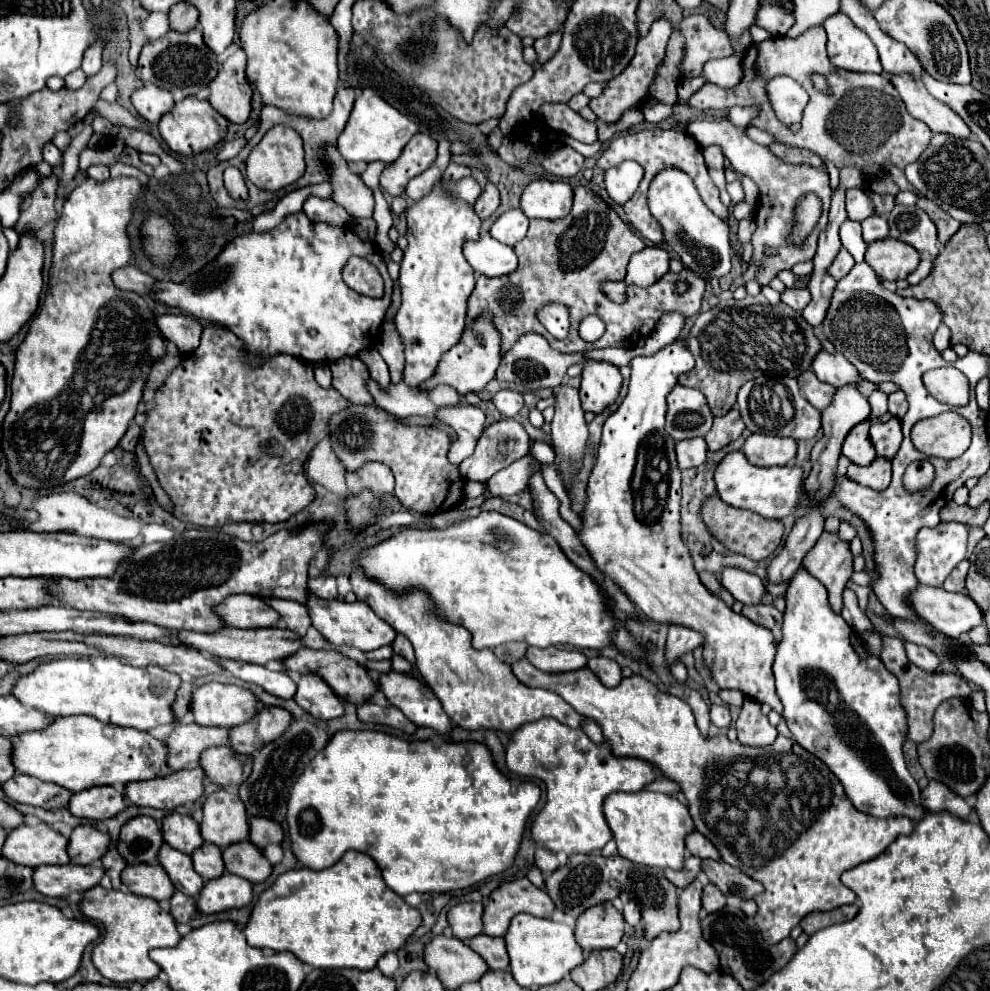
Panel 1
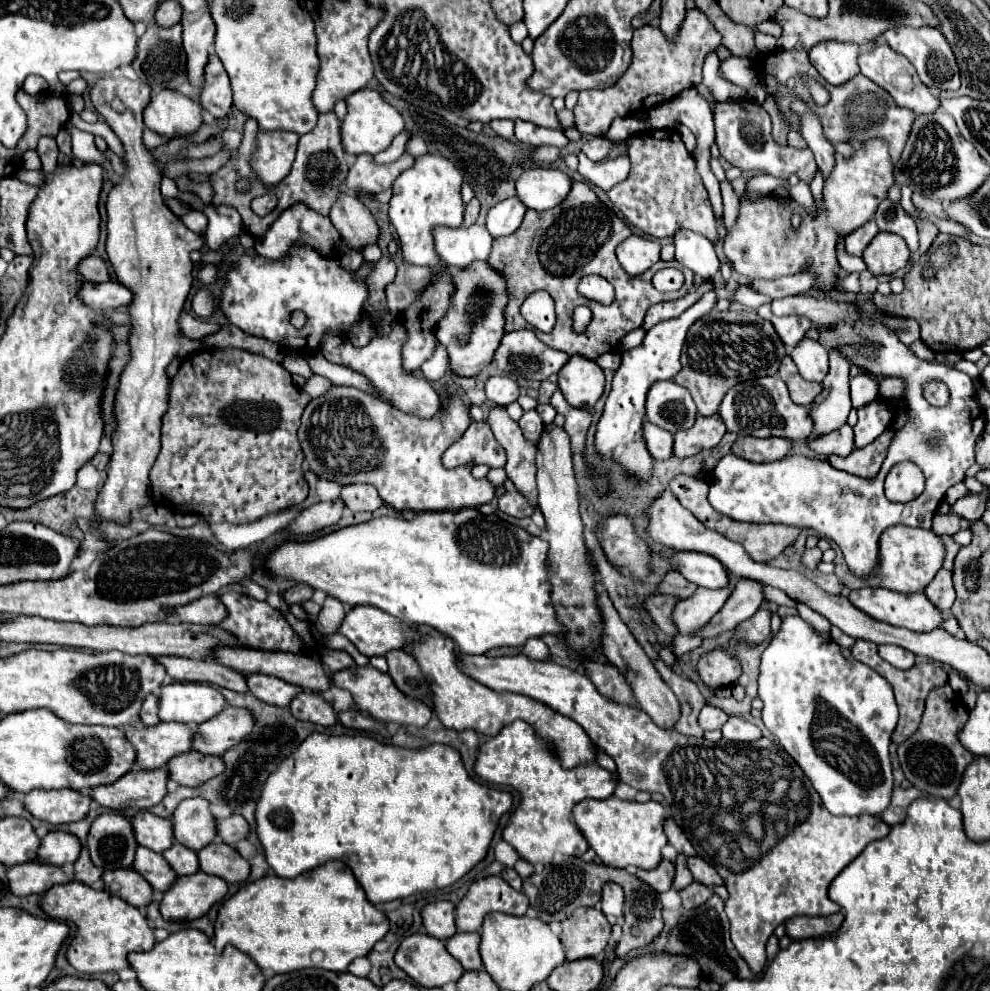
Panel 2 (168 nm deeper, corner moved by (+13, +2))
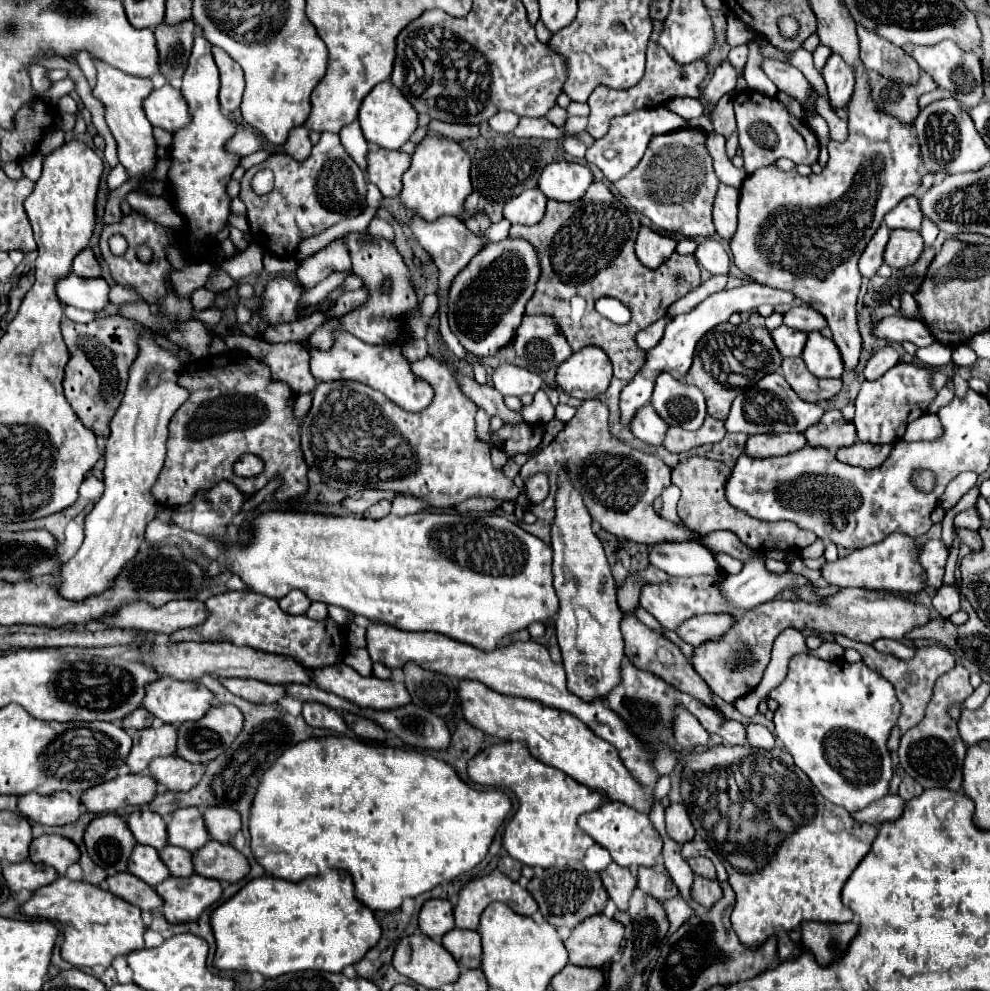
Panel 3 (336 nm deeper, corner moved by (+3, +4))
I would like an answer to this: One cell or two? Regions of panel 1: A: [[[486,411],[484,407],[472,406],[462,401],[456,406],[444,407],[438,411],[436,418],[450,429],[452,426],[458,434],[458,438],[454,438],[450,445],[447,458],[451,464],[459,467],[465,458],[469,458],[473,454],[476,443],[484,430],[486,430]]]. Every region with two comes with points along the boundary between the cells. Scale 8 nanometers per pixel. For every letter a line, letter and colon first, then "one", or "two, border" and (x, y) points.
A: one

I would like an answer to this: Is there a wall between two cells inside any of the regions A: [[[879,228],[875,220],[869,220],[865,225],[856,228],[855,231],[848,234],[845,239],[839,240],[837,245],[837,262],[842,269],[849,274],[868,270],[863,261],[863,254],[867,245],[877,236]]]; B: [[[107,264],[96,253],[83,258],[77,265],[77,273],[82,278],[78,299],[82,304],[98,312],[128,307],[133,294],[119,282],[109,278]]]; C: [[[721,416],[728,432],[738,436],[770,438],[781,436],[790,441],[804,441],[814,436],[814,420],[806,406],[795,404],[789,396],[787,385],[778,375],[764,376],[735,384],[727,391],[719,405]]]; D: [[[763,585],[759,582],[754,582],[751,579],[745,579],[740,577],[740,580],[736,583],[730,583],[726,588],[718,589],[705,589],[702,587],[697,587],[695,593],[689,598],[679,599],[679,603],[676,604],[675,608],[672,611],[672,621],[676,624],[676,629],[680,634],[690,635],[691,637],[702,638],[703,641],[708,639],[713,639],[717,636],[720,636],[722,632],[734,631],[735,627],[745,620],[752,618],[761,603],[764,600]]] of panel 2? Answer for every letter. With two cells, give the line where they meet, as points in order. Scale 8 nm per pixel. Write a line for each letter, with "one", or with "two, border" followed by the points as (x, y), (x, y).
A: two, border (844, 239), (844, 249), (851, 255), (859, 255), (861, 257)
B: two, border (109, 279), (102, 282), (92, 282), (87, 279), (82, 281)
C: one
D: two, border (734, 583), (732, 591), (722, 607), (711, 619), (690, 635)

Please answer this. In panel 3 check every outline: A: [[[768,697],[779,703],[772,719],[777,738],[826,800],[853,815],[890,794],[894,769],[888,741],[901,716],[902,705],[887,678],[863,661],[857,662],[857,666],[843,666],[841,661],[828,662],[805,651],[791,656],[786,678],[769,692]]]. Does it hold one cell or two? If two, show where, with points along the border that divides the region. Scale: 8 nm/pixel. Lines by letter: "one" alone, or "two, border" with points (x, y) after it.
A: one

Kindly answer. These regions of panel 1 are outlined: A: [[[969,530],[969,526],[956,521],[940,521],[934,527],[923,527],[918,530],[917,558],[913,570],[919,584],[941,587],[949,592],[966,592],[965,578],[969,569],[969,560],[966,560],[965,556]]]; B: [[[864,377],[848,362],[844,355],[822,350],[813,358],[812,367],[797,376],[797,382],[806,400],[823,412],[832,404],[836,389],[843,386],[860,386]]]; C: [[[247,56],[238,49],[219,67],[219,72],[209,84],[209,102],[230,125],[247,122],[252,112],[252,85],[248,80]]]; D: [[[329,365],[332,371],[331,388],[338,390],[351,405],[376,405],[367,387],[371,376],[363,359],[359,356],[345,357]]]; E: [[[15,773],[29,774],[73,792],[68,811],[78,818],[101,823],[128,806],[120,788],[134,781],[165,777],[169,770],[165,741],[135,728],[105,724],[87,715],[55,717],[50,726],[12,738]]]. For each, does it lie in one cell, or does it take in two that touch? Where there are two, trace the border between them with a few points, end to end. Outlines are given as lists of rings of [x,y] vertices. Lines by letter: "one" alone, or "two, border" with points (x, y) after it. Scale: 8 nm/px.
A: two, border (964, 559), (951, 570), (942, 582), (942, 586)
B: two, border (811, 369), (821, 381), (837, 388)
C: one
D: one
E: two, border (120, 786), (116, 784), (94, 785), (73, 793)

